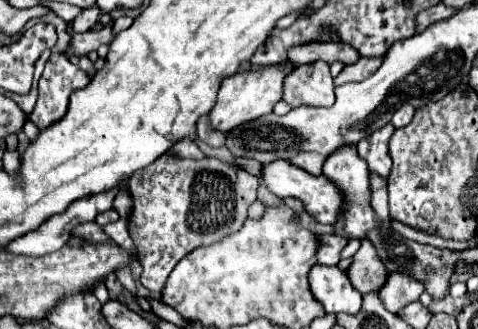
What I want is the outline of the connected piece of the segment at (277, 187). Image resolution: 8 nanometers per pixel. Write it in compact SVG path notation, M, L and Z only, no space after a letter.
M274 160L262 166L262 184L282 200L288 196L302 200L306 212L320 224L334 224L338 220L338 212L342 208L342 196L338 194L338 188L324 176L310 176L302 172L302 168L294 168L286 160Z

